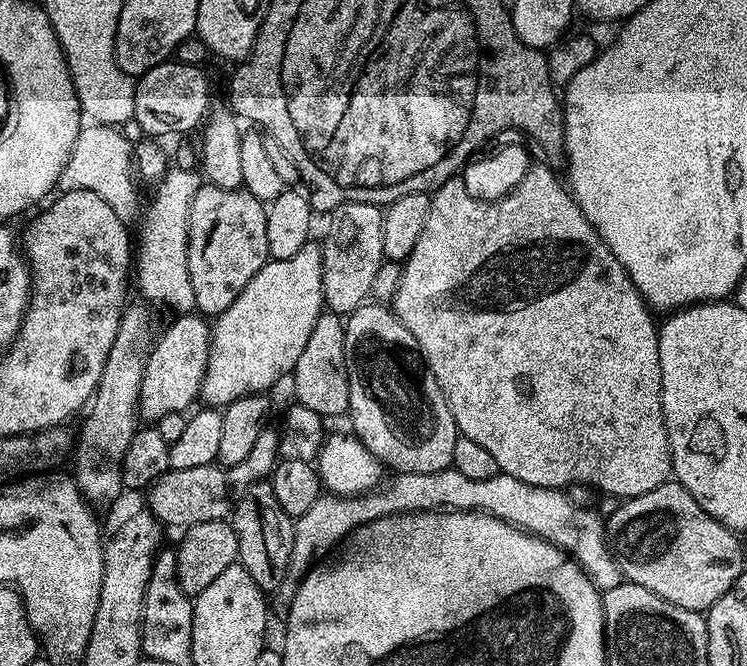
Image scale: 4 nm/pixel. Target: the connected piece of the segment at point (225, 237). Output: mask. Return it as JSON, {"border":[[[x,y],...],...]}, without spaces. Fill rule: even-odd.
{"border":[[[204,182],[188,211],[186,262],[194,290],[195,311],[208,318],[222,315],[238,294],[262,270],[270,257],[266,246],[266,206],[243,188],[222,190]]]}

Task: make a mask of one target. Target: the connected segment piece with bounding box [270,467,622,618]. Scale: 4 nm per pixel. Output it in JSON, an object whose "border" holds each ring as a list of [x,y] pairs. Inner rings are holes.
{"border":[[[453,467],[438,470],[434,474],[401,472],[391,478],[392,481],[389,479],[383,486],[374,488],[371,492],[363,492],[360,496],[321,494],[318,502],[314,502],[314,506],[310,506],[306,514],[295,517],[290,566],[286,570],[286,578],[282,578],[282,582],[278,582],[278,586],[270,593],[270,608],[275,615],[277,612],[280,618],[287,617],[301,580],[312,571],[317,562],[327,557],[324,555],[332,547],[335,549],[364,524],[387,516],[402,516],[406,512],[489,512],[491,516],[502,518],[515,528],[529,532],[531,536],[549,540],[554,546],[567,552],[601,593],[610,591],[622,582],[620,567],[612,559],[612,550],[608,547],[605,521],[599,520],[590,509],[571,504],[561,489],[530,486],[526,482],[518,482],[518,478],[503,474],[477,482],[474,478],[458,474],[458,470]]]}

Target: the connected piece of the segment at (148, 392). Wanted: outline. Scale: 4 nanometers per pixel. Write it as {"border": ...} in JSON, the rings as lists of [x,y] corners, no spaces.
{"border":[[[180,314],[175,319],[157,340],[155,337],[144,364],[138,409],[139,419],[144,422],[154,422],[162,418],[162,414],[187,413],[200,394],[208,361],[210,324],[200,314]]]}

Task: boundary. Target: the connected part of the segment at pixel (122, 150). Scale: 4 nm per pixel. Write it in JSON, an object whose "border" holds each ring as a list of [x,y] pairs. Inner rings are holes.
{"border":[[[85,123],[78,138],[74,138],[70,156],[66,158],[66,166],[60,175],[59,191],[69,192],[75,188],[90,190],[98,194],[98,198],[105,200],[114,214],[128,222],[136,212],[135,183],[137,184],[134,179],[134,144],[127,141],[116,126]]]}

